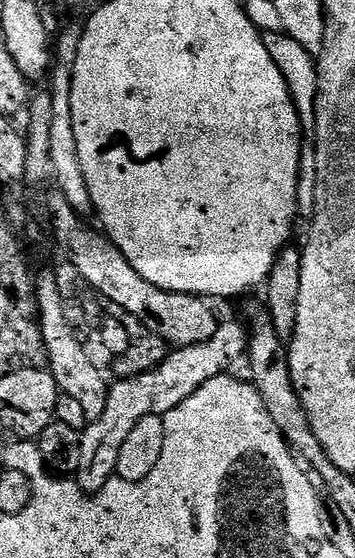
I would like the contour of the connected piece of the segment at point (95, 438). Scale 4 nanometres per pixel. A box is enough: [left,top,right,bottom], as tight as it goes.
[74,319,248,493]

